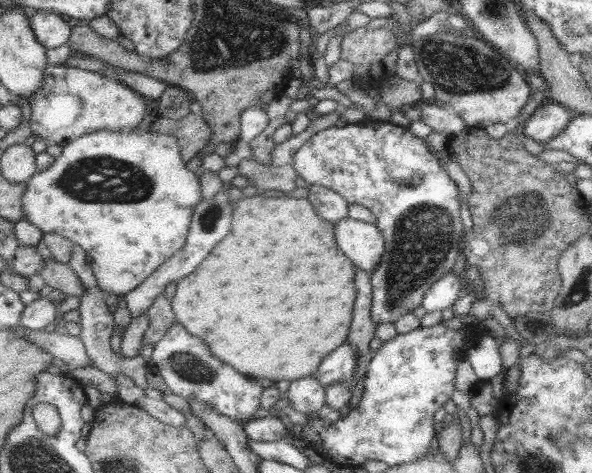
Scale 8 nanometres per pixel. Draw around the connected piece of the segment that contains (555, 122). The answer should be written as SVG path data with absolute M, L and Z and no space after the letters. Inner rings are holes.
M548 100L522 122L518 132L535 142L546 143L564 130L573 115L567 107Z

